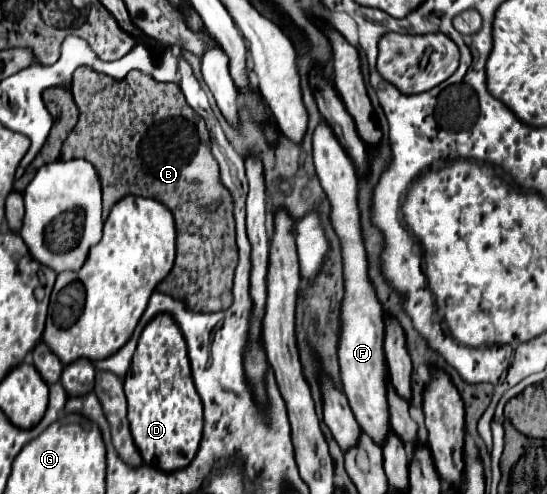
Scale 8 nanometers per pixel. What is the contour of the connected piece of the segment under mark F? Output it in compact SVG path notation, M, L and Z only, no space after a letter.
M321 120L313 132L313 160L315 160L321 186L331 200L333 228L341 238L341 250L343 250L345 300L341 304L341 342L339 342L339 366L341 366L343 392L349 400L349 406L361 430L377 446L383 446L391 434L391 416L389 416L389 402L387 402L389 366L383 350L383 338L385 338L383 310L367 278L367 260L365 260L365 248L363 248L361 230L359 230L355 164L345 152L339 138L335 136L333 128L325 120Z

